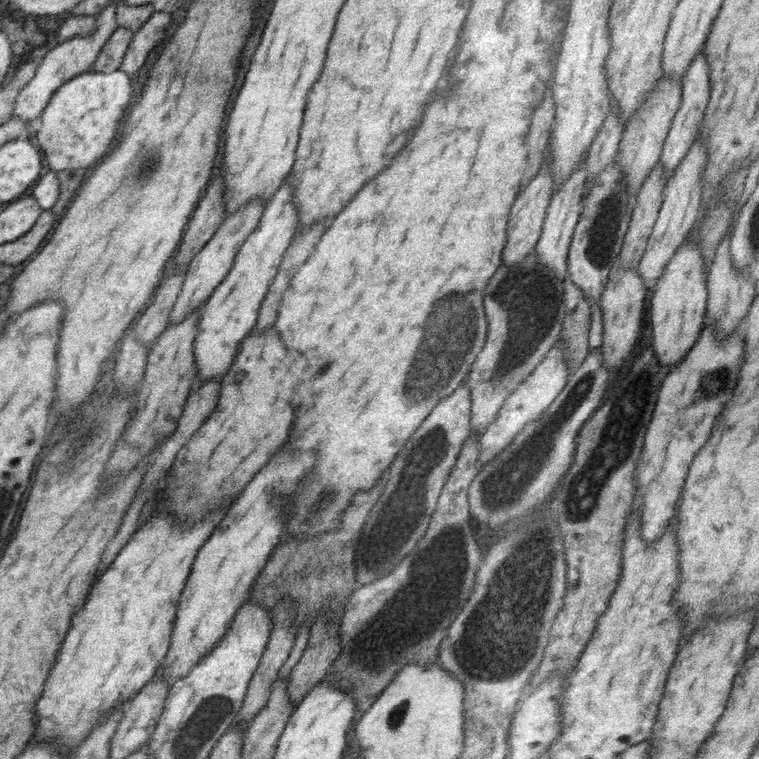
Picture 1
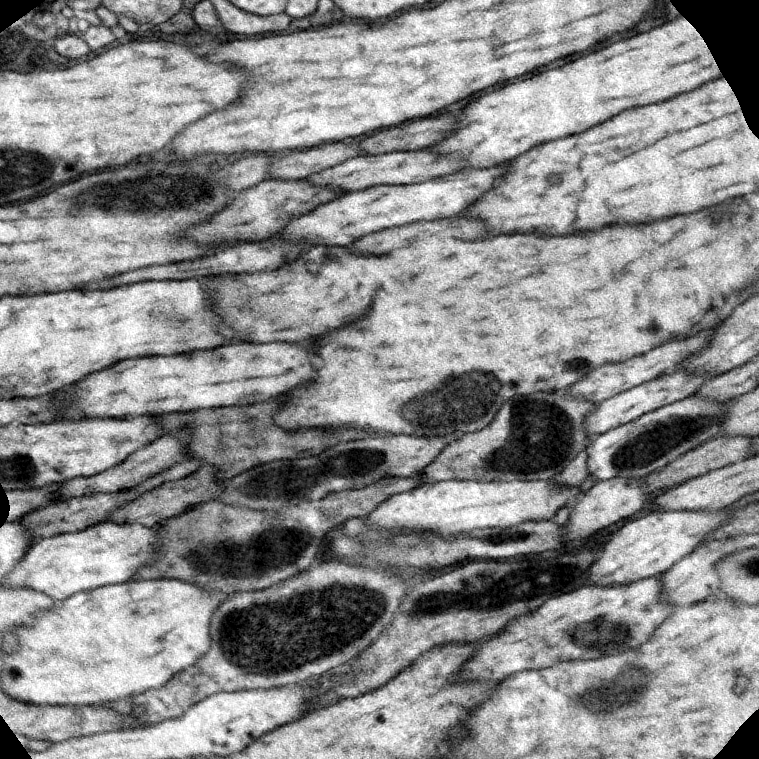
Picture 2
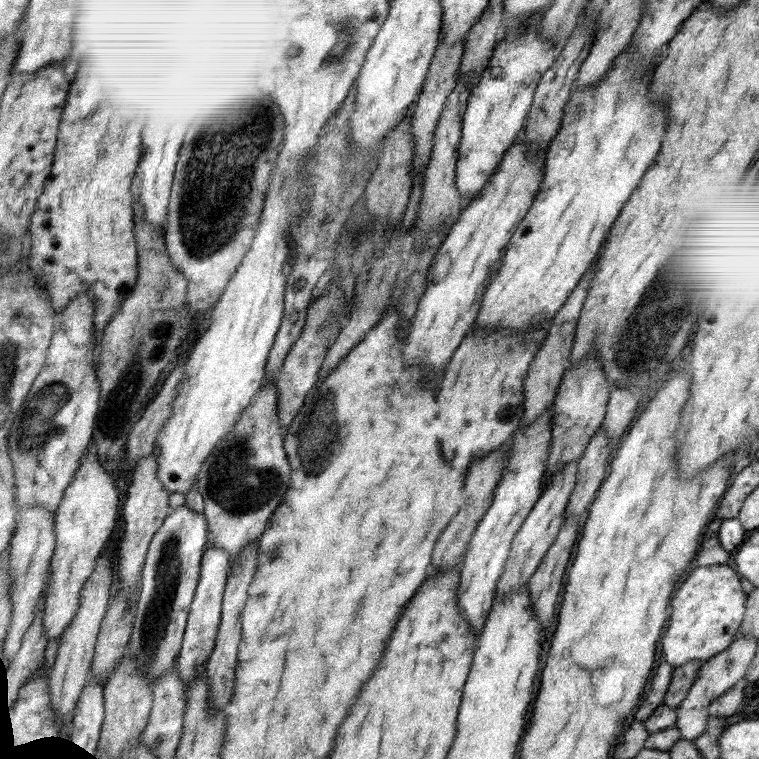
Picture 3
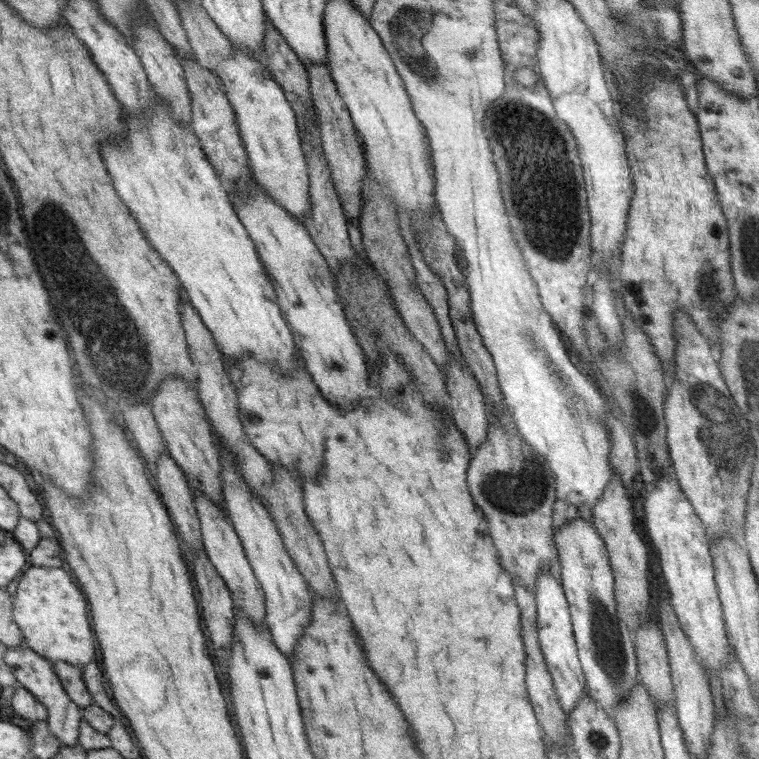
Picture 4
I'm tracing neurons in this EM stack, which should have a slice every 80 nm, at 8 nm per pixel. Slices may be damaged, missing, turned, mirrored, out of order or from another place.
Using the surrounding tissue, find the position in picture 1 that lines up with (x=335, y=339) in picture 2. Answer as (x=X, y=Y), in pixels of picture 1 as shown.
(x=320, y=387)

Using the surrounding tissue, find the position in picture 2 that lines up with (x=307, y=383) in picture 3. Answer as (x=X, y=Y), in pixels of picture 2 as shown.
(x=425, y=436)

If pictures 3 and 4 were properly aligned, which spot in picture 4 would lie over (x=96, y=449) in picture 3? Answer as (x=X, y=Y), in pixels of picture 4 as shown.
(x=662, y=449)

